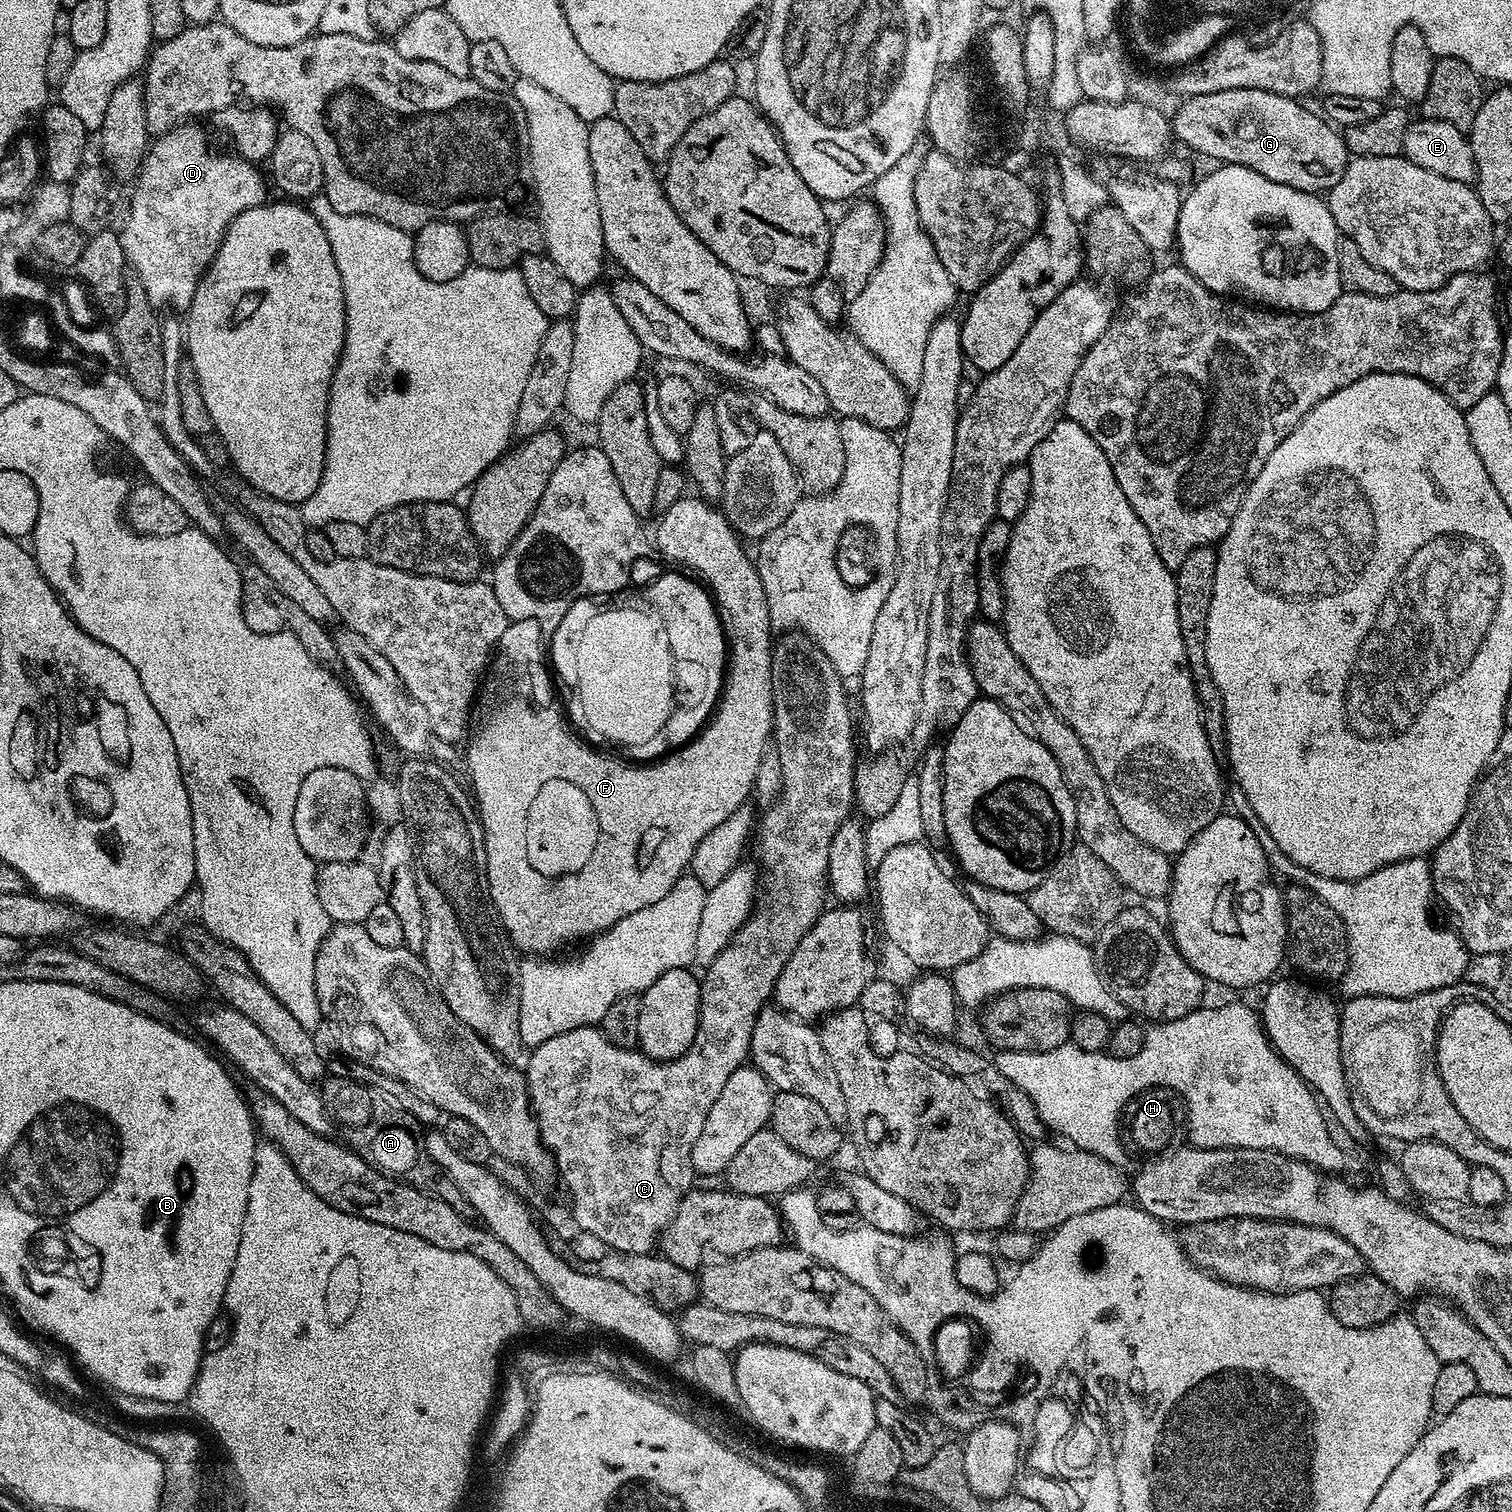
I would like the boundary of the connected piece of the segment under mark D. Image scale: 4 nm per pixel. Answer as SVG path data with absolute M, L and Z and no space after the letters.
M185 122L172 128L169 132L164 133L149 147L143 161L142 167L138 172L138 179L135 181L136 193L132 196L132 209L128 212L128 217L124 220L124 232L119 233L120 241L124 246L124 256L128 259L128 268L138 274L138 278L142 282L142 286L146 290L146 294L150 298L153 306L159 306L164 310L176 310L172 308L180 308L180 310L187 310L190 302L194 298L194 290L198 290L198 282L203 278L204 273L212 267L212 259L216 257L216 251L220 248L221 242L224 240L226 230L234 222L234 218L238 218L238 214L242 214L251 208L257 208L258 205L265 203L268 188L264 185L264 180L260 177L260 172L255 163L251 160L241 160L235 154L223 156L220 152L211 152L208 149L208 140L204 137L204 132L199 128L199 123Z

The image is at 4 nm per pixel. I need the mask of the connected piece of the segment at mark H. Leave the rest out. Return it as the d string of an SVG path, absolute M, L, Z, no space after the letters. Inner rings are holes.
M1167 1082L1159 1084L1145 1084L1144 1087L1138 1087L1136 1092L1128 1096L1124 1100L1120 1108L1117 1108L1116 1116L1116 1132L1114 1138L1109 1138L1107 1142L1082 1142L1078 1145L1084 1152L1090 1154L1098 1154L1098 1158L1106 1158L1106 1162L1110 1162L1114 1166L1123 1168L1125 1173L1135 1174L1146 1170L1146 1166L1150 1166L1154 1162L1162 1162L1162 1158L1168 1154L1174 1154L1179 1148L1189 1148L1191 1152L1227 1152L1228 1150L1236 1150L1235 1144L1217 1144L1204 1145L1196 1143L1196 1139L1192 1137L1192 1108L1188 1098L1178 1088L1173 1087Z

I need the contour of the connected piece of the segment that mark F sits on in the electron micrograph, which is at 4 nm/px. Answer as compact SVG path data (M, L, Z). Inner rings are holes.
M690 494L682 495L682 497L674 502L668 510L663 511L663 514L659 517L661 518L660 525L656 528L656 544L654 540L654 548L657 548L666 559L673 560L673 562L676 563L673 565L683 566L685 569L693 568L693 570L688 569L693 573L700 572L696 574L698 574L699 579L710 589L726 633L726 675L724 677L724 686L720 693L720 699L714 709L714 715L709 719L708 723L704 725L699 734L693 736L687 744L667 753L667 755L663 758L657 759L655 762L625 762L623 759L617 758L615 755L605 754L603 751L589 746L579 735L577 735L572 725L569 724L566 719L565 709L562 707L561 701L558 699L557 689L554 687L553 673L550 671L549 665L545 663L545 649L544 652L540 649L543 644L545 647L546 632L545 629L541 627L539 621L534 618L509 620L506 630L502 630L502 638L496 643L496 651L491 657L490 667L487 669L486 675L483 677L482 687L479 689L478 695L474 701L474 707L470 717L470 727L466 735L466 743L468 742L468 776L472 779L472 788L470 784L470 792L474 797L474 808L478 813L480 826L484 829L484 849L486 850L486 870L488 871L488 899L491 900L492 905L495 906L496 915L499 916L500 922L503 924L509 940L512 942L512 947L519 950L521 953L531 954L536 958L544 958L549 954L556 954L556 951L558 951L559 948L564 948L567 944L574 943L575 940L584 942L591 937L598 936L600 933L605 932L607 928L614 927L622 918L626 918L626 914L634 914L638 910L642 910L642 906L650 906L654 902L658 902L658 898L666 898L666 894L670 894L670 890L680 880L680 877L689 871L694 850L698 850L698 842L702 842L702 838L706 838L706 834L710 834L710 830L714 830L714 826L718 826L721 822L726 822L726 818L730 818L730 814L734 814L734 810L738 810L738 806L745 804L749 797L753 795L756 786L758 766L762 762L764 752L767 750L768 745L774 736L774 729L772 726L772 649L774 647L774 629L770 622L770 610L766 606L766 590L762 590L762 578L758 574L753 557L751 555L748 557L747 550L740 545L740 543L742 543L741 537L738 535L736 529L732 527L732 523L726 519L723 511L721 511L719 507L713 506L709 501L703 498L697 498L695 495L692 496L690 496Z

